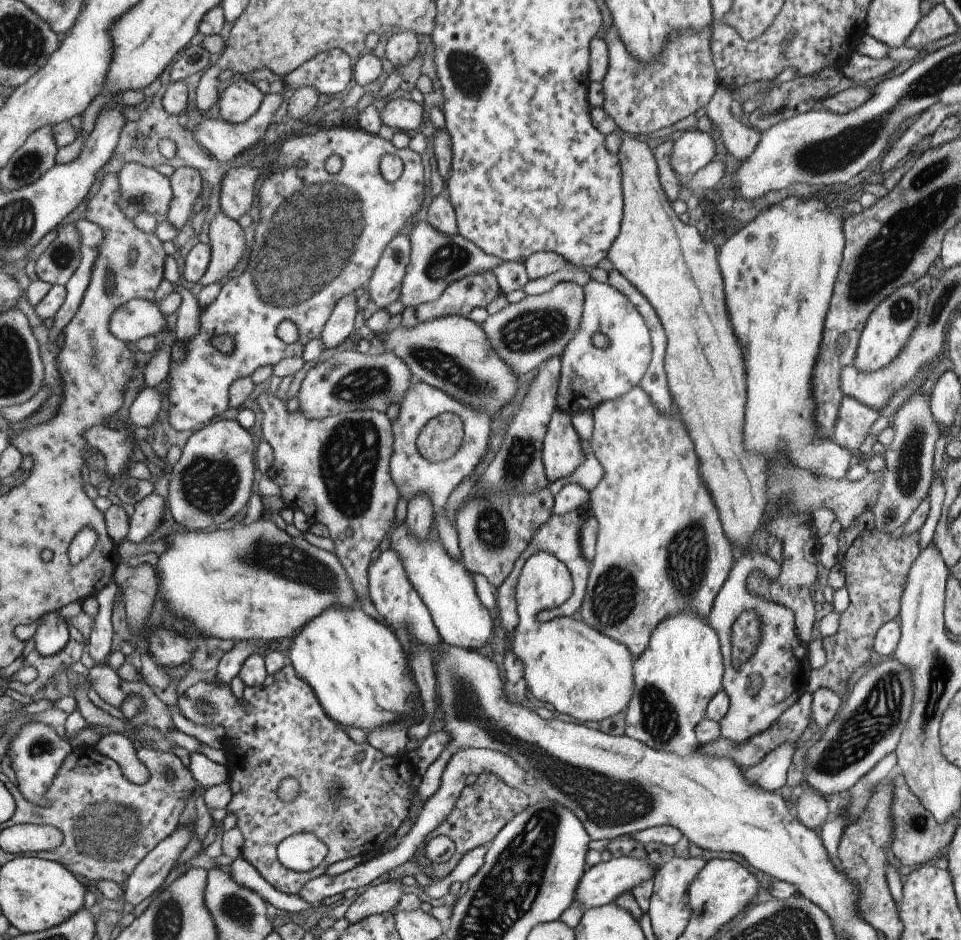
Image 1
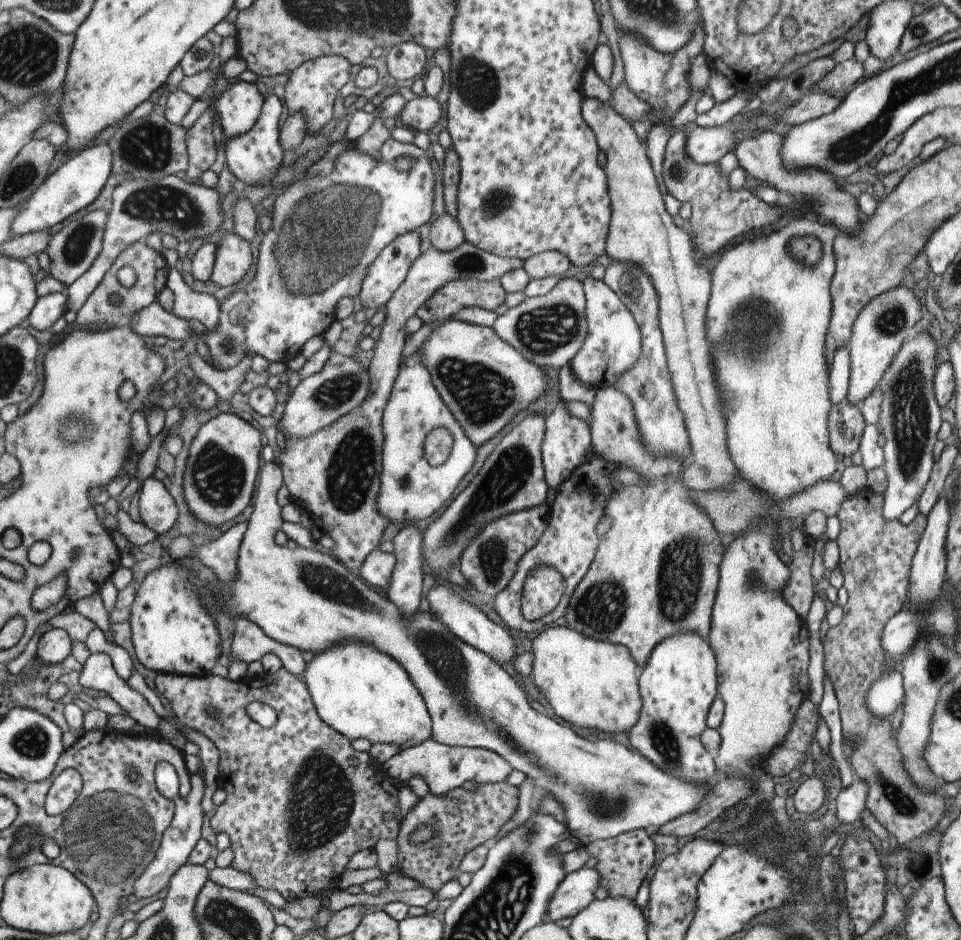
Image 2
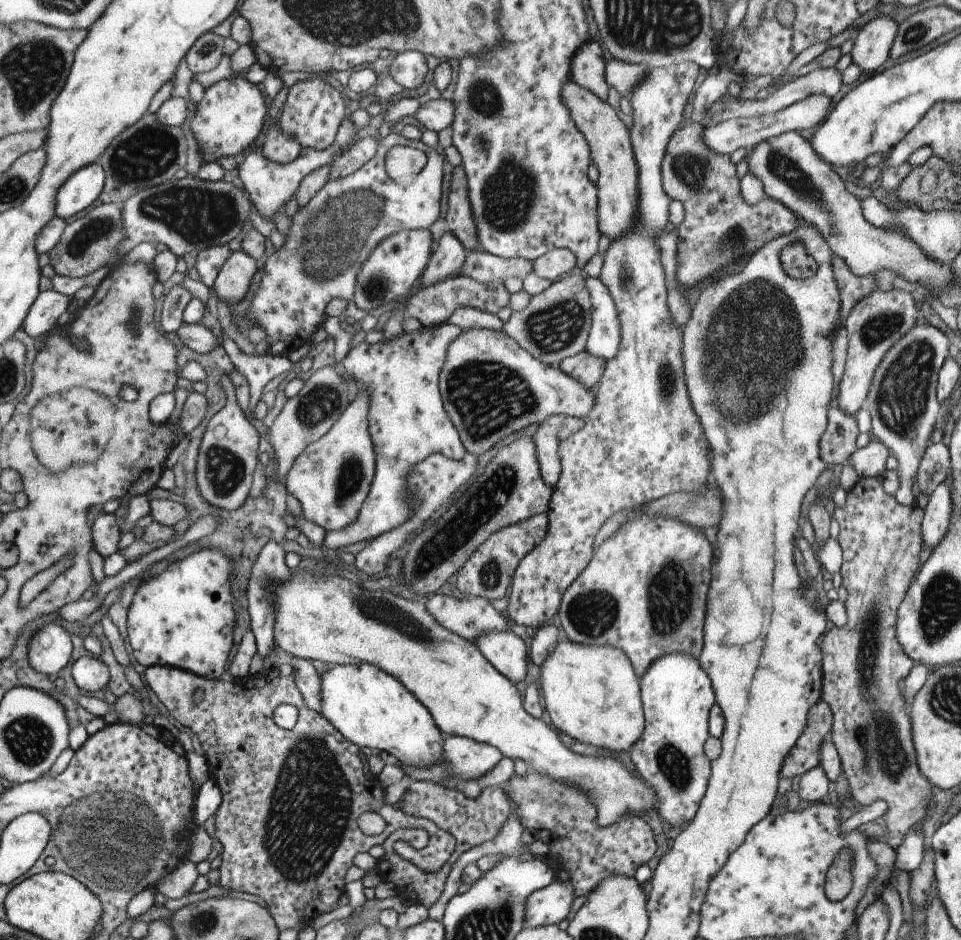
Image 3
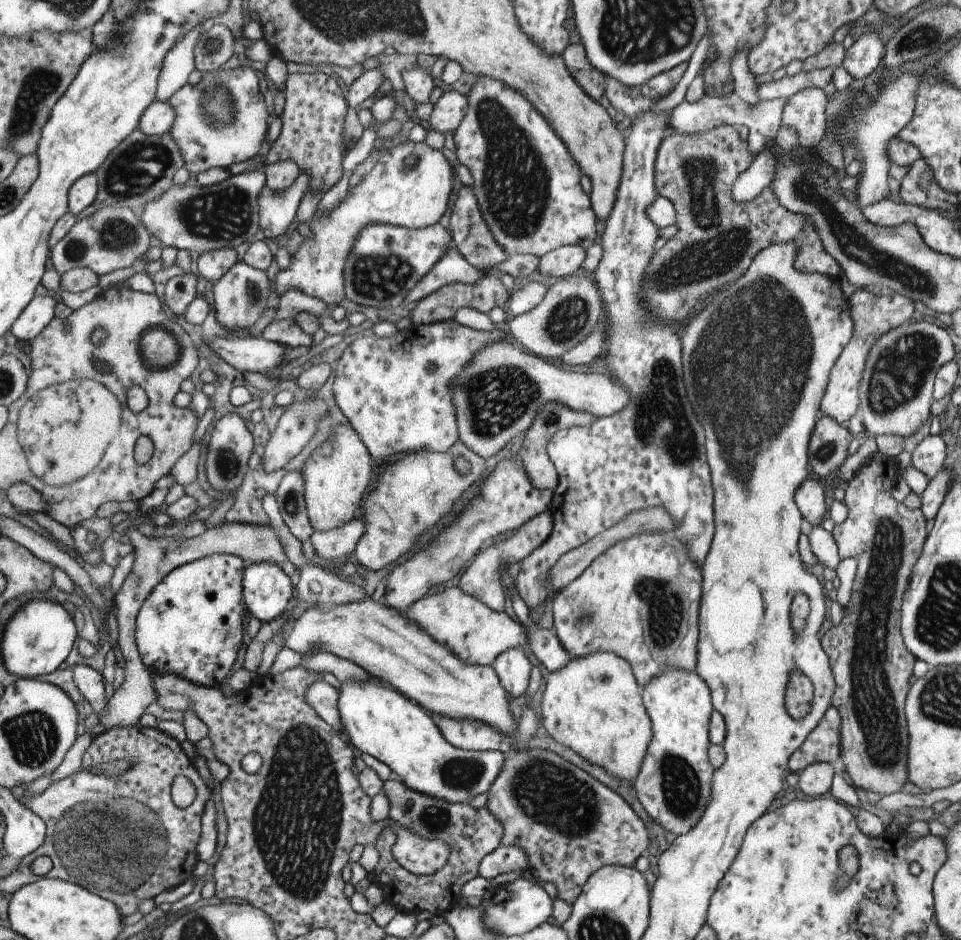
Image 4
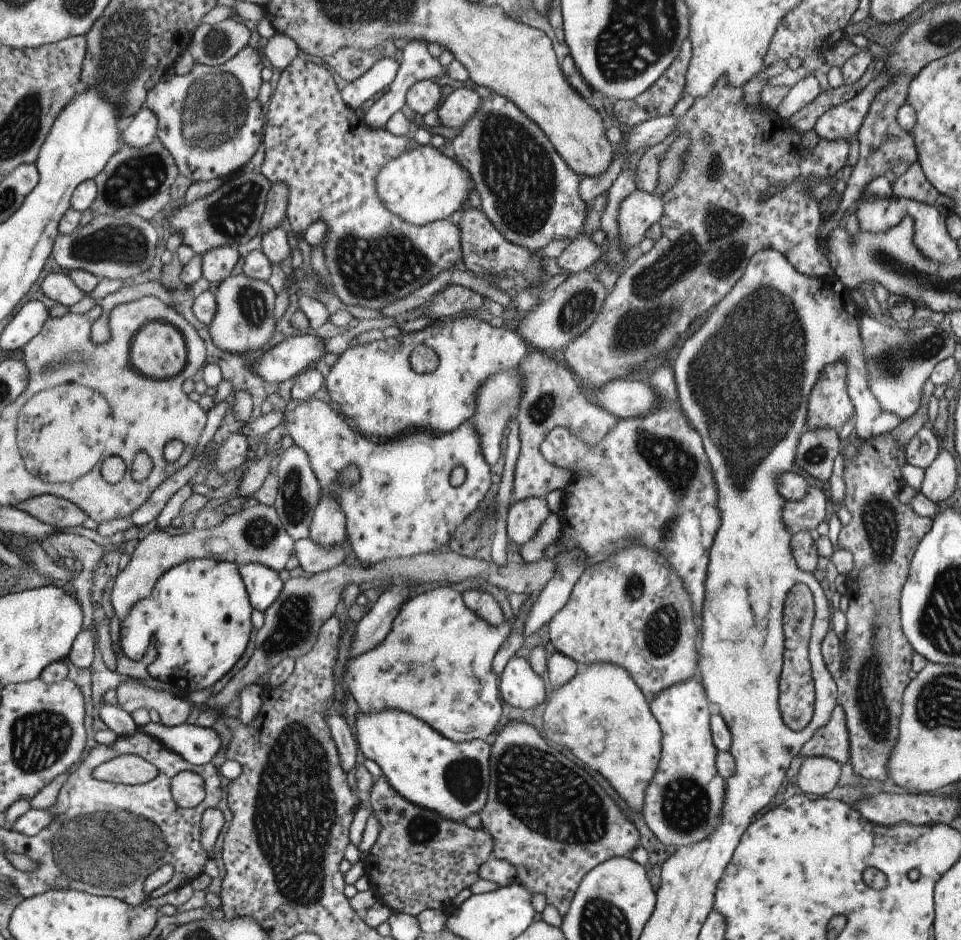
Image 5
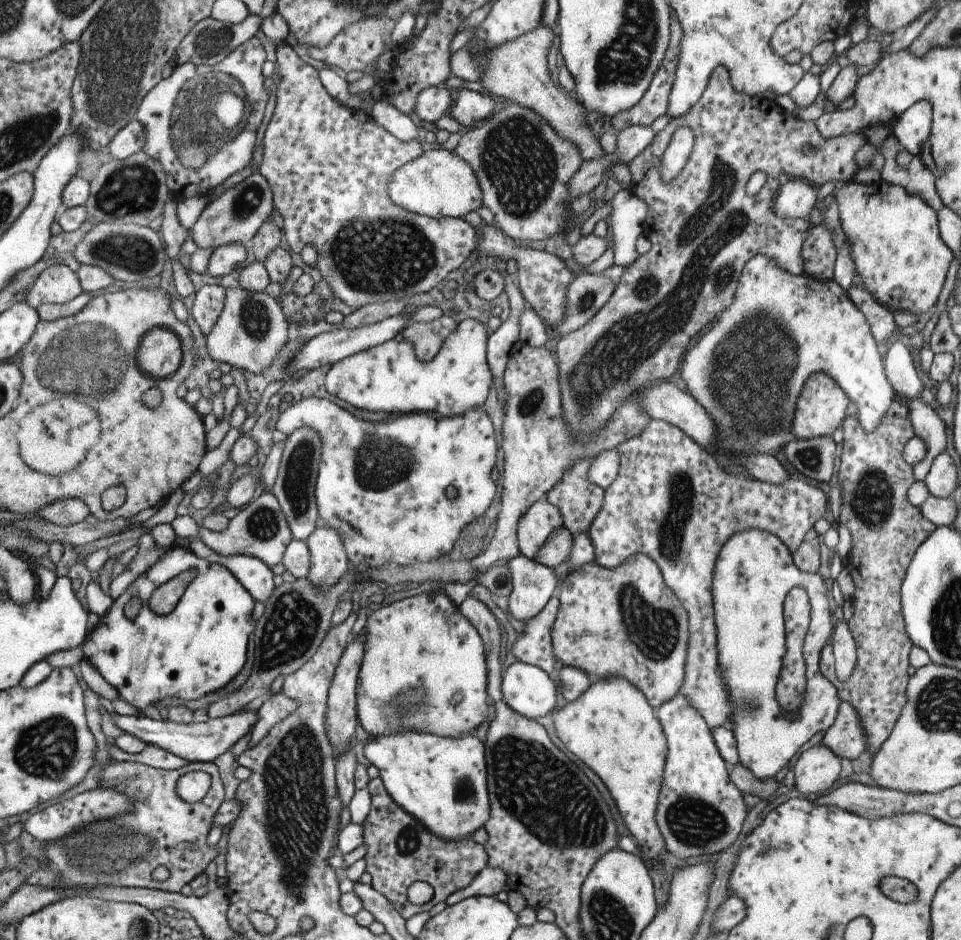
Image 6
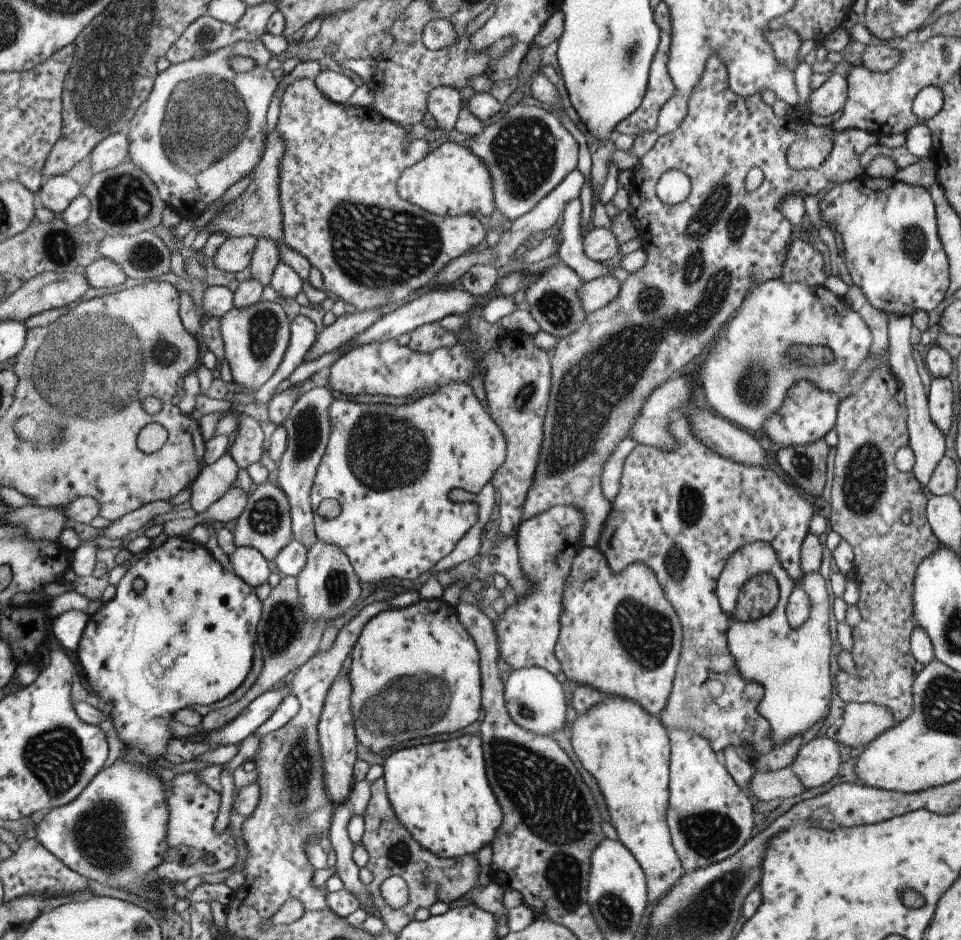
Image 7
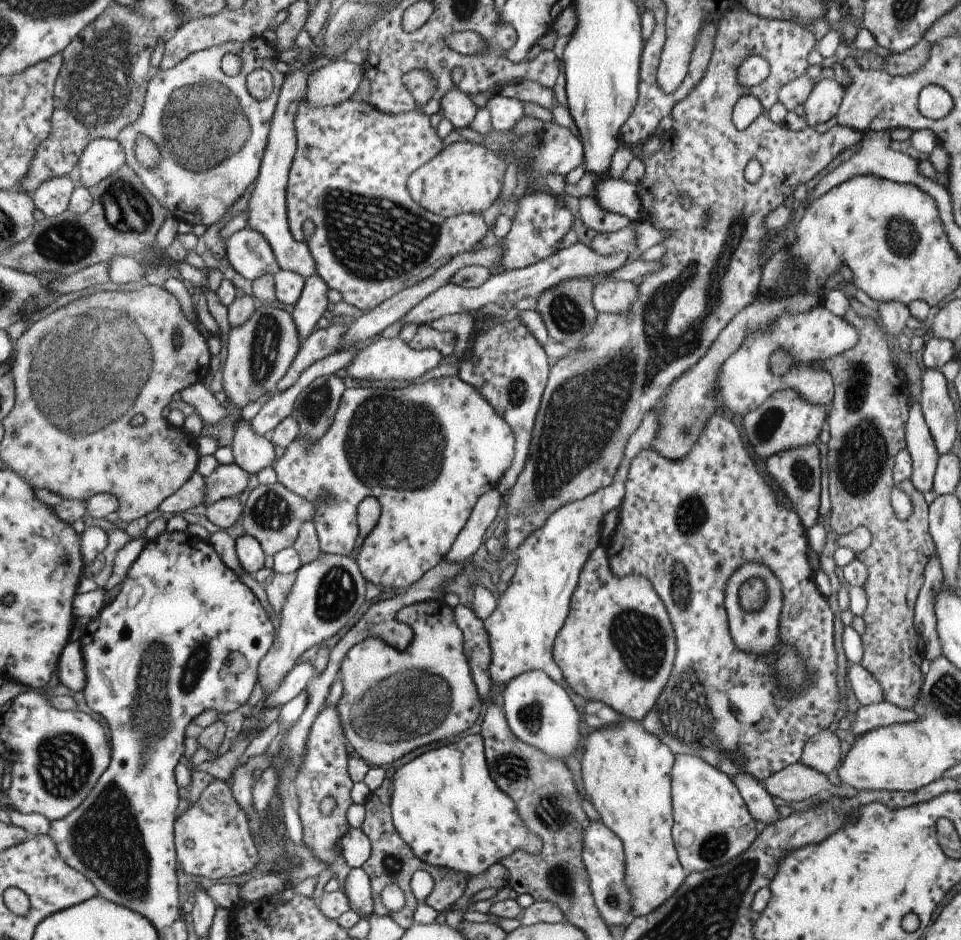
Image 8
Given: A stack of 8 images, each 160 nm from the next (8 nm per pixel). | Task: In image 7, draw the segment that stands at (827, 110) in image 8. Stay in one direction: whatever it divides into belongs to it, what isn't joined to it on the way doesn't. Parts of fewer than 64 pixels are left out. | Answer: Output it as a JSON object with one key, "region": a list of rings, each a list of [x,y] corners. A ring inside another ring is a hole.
{"region":[[[830,74],[821,86],[811,91],[808,98],[808,110],[822,117],[835,117],[844,105],[847,85],[845,76]]]}

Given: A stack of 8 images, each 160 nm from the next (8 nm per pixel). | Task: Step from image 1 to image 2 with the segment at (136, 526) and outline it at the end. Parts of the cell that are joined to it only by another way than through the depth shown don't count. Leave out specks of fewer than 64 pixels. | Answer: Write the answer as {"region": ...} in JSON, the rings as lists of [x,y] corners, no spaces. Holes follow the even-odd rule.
{"region":[[[153,473],[145,478],[138,494],[139,522],[150,528],[155,536],[164,535],[175,524],[178,510],[159,474]]]}

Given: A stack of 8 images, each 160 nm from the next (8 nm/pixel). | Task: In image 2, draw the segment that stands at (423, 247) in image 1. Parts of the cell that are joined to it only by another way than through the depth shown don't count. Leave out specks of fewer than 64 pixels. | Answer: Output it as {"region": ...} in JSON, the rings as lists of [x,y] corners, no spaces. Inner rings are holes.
{"region":[[[469,242],[450,251],[439,252],[431,247],[420,254],[411,263],[403,282],[384,304],[384,321],[366,370],[368,391],[361,404],[310,437],[285,439],[285,450],[278,455],[282,484],[285,484],[293,503],[309,510],[312,524],[330,536],[334,542],[331,554],[351,572],[357,574],[358,566],[376,547],[381,533],[390,522],[378,513],[374,504],[378,496],[383,440],[380,420],[407,337],[403,331],[405,321],[415,315],[415,311],[446,282],[461,279],[499,280],[502,274],[522,268],[523,263],[521,259],[488,253]]]}

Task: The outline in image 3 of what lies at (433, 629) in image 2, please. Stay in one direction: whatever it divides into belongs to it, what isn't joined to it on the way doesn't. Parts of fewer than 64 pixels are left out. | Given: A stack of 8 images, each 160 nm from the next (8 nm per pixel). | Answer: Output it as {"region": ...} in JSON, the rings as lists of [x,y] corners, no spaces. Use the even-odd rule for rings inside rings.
{"region":[[[289,569],[287,580],[269,578],[265,584],[265,588],[271,590],[272,638],[281,650],[293,657],[309,661],[319,660],[327,664],[363,662],[377,666],[379,670],[399,680],[407,691],[423,704],[443,738],[463,736],[475,742],[489,744],[509,760],[522,760],[530,771],[549,776],[549,780],[553,782],[575,786],[579,792],[583,792],[583,796],[587,796],[587,802],[593,804],[596,812],[595,824],[599,828],[607,828],[609,824],[619,822],[619,818],[623,816],[639,818],[647,811],[657,812],[655,806],[659,804],[659,796],[655,796],[655,788],[647,788],[647,782],[643,782],[641,776],[633,776],[611,753],[608,757],[591,758],[575,754],[563,746],[560,734],[551,730],[551,724],[547,725],[540,718],[529,716],[525,712],[515,686],[482,658],[475,645],[439,626],[427,612],[425,604],[401,598],[389,591],[365,590],[337,574],[315,576],[303,569],[294,574],[295,571]]]}

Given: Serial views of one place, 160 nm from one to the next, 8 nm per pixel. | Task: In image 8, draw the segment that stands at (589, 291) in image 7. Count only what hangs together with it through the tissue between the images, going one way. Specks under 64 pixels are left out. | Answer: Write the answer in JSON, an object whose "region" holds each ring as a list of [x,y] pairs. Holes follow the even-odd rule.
{"region":[[[613,278],[593,283],[591,300],[599,313],[619,314],[635,302],[638,288],[632,281]]]}

